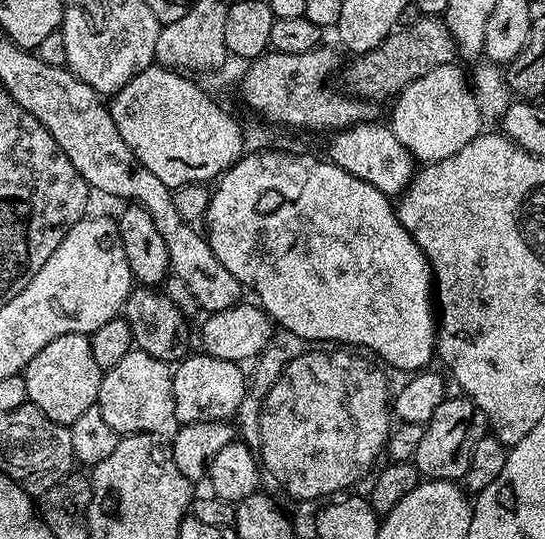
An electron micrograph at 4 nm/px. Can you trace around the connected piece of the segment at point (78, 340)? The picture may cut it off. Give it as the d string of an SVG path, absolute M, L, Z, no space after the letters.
M64 334L51 340L39 356L25 365L23 373L29 402L51 420L72 424L87 412L87 408L97 405L103 371L95 364L91 344L84 334Z

